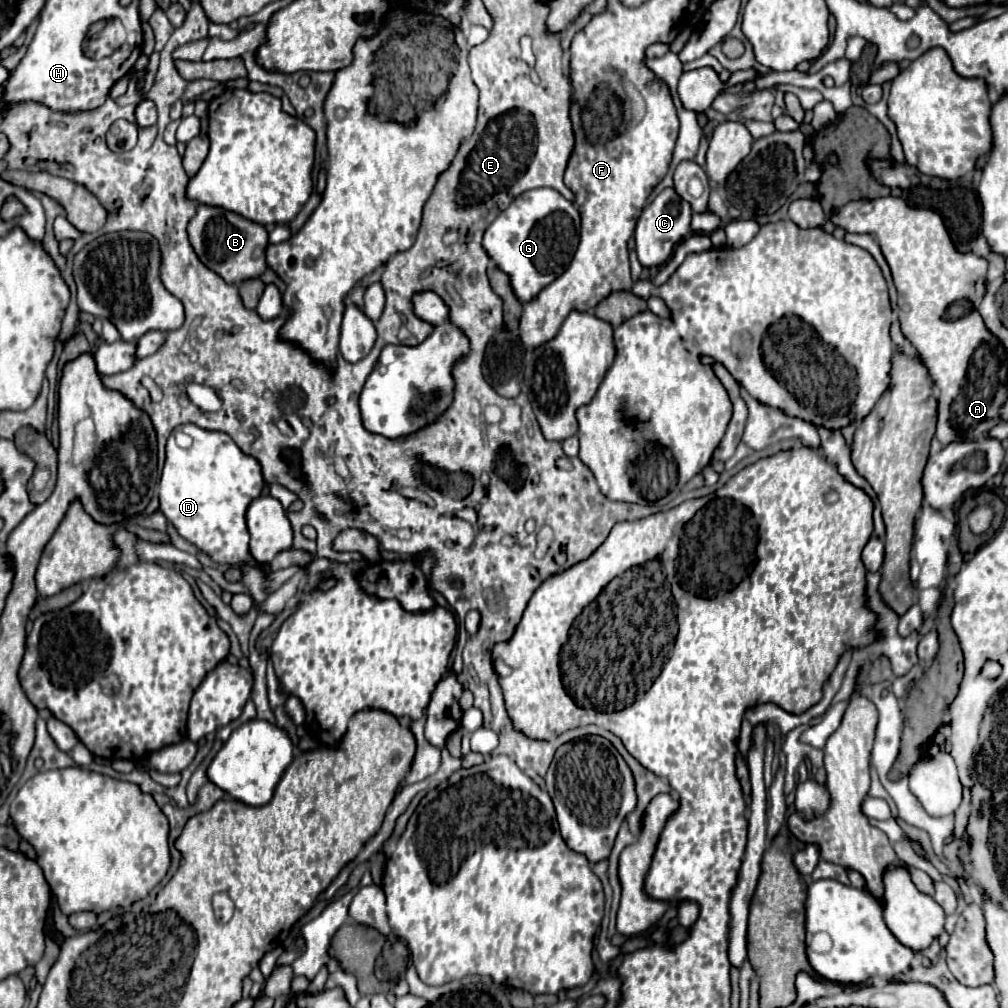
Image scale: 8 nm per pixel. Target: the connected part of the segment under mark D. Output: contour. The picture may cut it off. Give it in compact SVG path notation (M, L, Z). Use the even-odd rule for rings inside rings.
M191 423L172 431L159 481L159 511L183 539L209 555L215 563L257 565L249 551L245 513L249 503L263 493L263 487L265 481L259 461L245 455L229 435L207 431Z

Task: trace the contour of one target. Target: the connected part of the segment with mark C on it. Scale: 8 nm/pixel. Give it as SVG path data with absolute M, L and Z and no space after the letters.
M673 187L663 189L641 213L637 227L635 227L635 245L637 245L637 255L643 267L659 267L663 265L671 255L679 239L687 237L691 233L691 205L683 201Z

